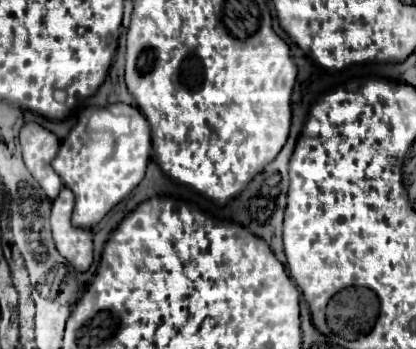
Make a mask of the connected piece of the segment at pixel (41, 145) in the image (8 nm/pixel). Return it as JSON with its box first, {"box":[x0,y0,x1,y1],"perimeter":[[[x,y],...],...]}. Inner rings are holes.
{"box":[20,123,62,201],"perimeter":[[[26,123],[20,131],[20,147],[28,171],[40,183],[46,197],[54,201],[62,189],[62,179],[50,165],[60,147],[58,137],[38,123]]]}

